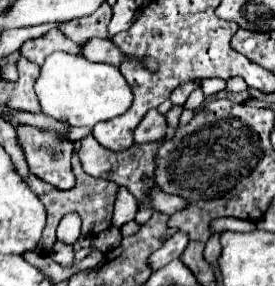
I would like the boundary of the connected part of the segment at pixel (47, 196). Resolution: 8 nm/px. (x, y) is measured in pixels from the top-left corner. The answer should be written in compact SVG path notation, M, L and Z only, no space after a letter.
M80 142L74 144L74 152L71 158L71 164L73 172L76 177L76 184L74 188L70 190L56 190L54 186L48 186L48 182L36 178L34 174L28 174L24 176L24 182L28 184L28 188L40 198L40 202L46 206L48 210L48 222L46 222L46 228L42 232L42 240L38 244L38 252L46 254L54 242L56 242L56 228L58 228L58 222L68 214L68 212L78 212L80 218L82 218L81 233L94 238L98 236L100 232L108 230L112 226L112 210L114 210L114 202L116 202L116 194L118 194L118 186L110 180L100 180L100 178L92 178L88 176L82 166L80 166L80 160L78 158L78 148L80 148Z

